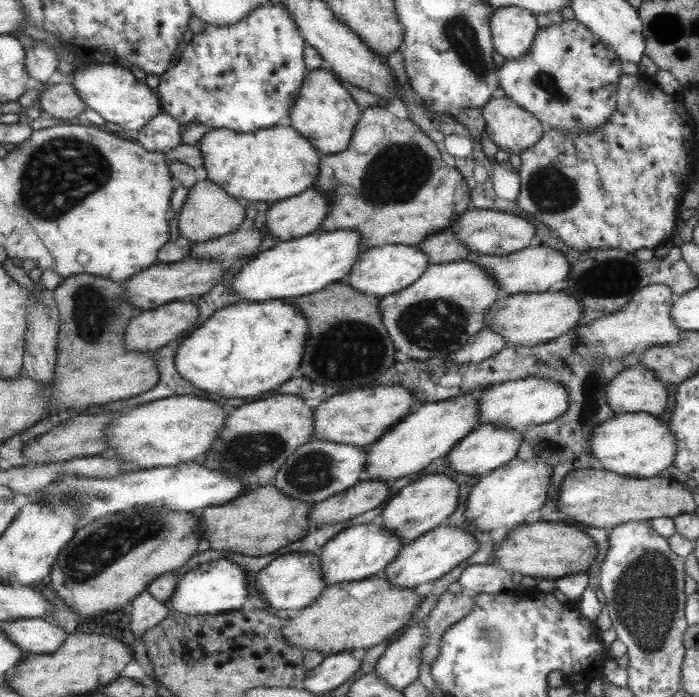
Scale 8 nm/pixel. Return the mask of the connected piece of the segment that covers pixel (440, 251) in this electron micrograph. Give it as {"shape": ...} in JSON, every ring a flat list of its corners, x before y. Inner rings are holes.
{"shape":[[449,231,423,238,417,246,426,253,429,264,455,262,468,256,466,246]]}

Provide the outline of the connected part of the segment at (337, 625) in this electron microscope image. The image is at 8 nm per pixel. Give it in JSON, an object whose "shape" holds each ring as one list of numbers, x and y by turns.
{"shape":[[381,574,362,581,347,581,327,584,315,600,305,608,297,611,297,616,289,619,289,624,282,630,282,637,287,645,299,647,305,652,319,652,327,657,341,652,365,652,367,648,388,641,391,636,401,632,409,624,411,612,419,608,421,595,413,593,413,588,403,588,391,585]]}

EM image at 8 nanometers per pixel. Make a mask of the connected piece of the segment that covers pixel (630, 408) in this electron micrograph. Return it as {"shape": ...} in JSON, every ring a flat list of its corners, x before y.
{"shape":[[627,366,606,387,606,402,615,410,614,415,635,412,661,416,667,402,667,388,647,367]]}

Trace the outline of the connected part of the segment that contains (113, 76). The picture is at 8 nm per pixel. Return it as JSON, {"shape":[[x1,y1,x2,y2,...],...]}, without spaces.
{"shape":[[83,62,71,74,73,80,70,84,78,91,86,107,95,110,104,122,117,124,125,132,135,133,143,129,162,110,158,94,149,89,145,82,137,81,131,70,125,67]]}

